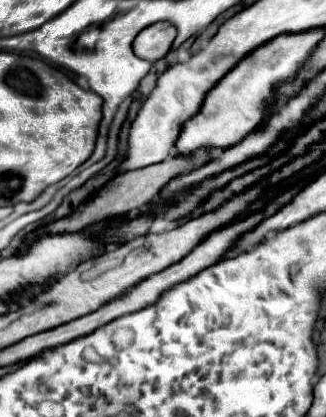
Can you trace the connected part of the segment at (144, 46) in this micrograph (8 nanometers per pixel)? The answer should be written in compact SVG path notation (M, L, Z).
M162 21L162 23L152 23L146 29L142 29L136 37L136 55L140 59L146 59L150 63L162 59L168 51L170 45L176 37L176 27Z

